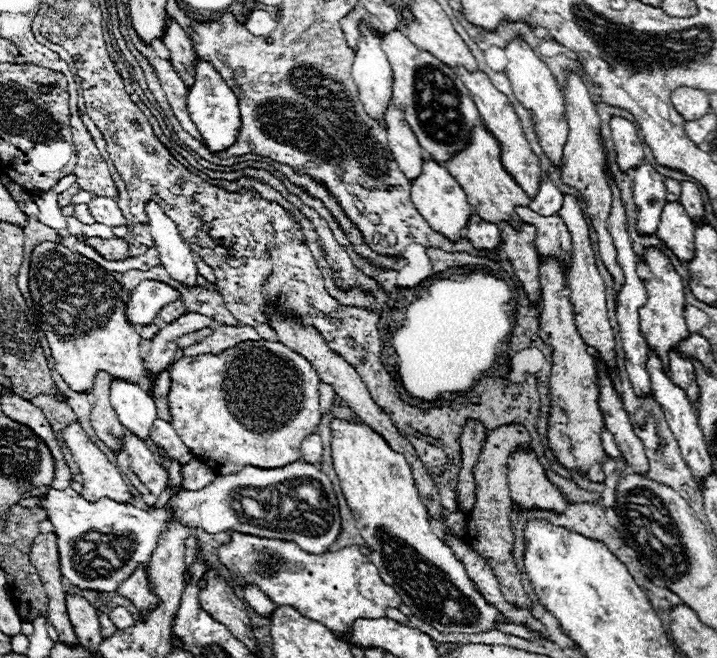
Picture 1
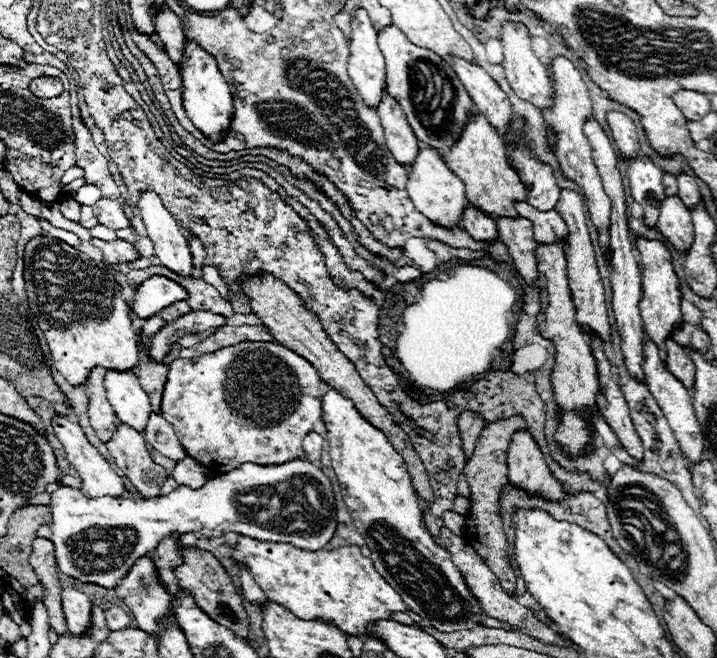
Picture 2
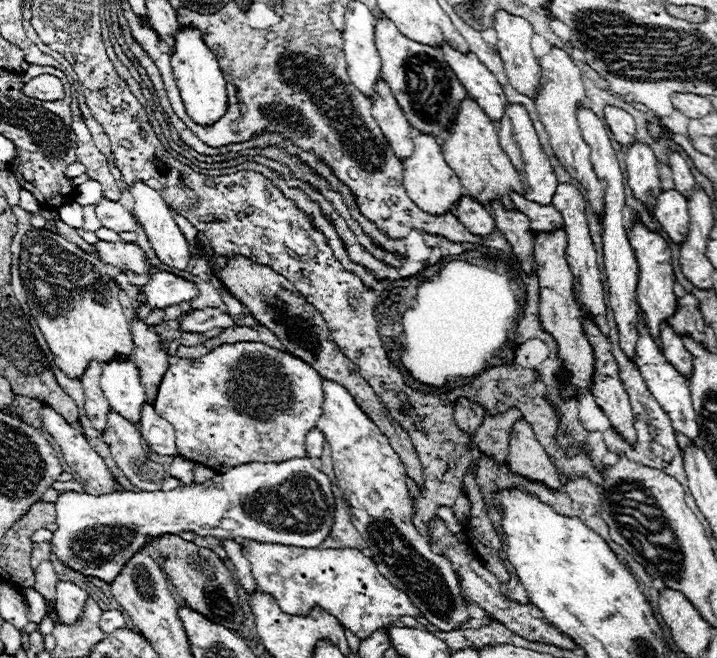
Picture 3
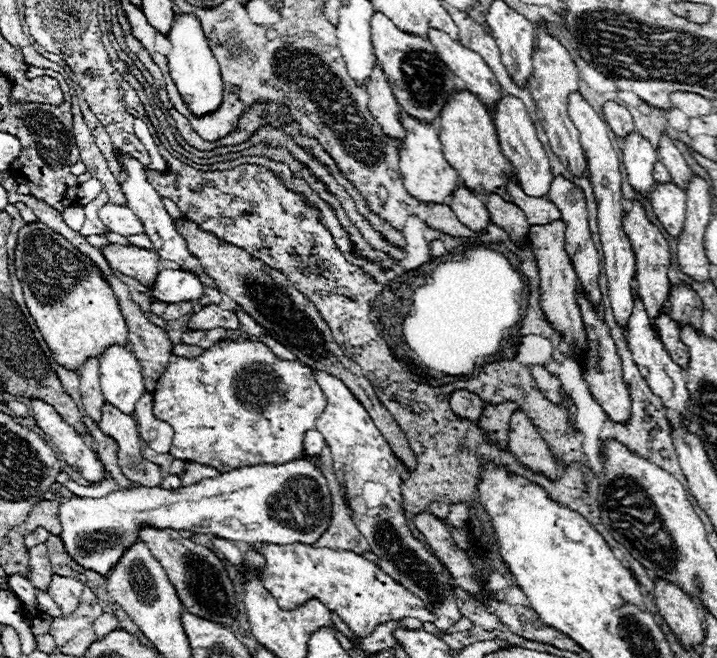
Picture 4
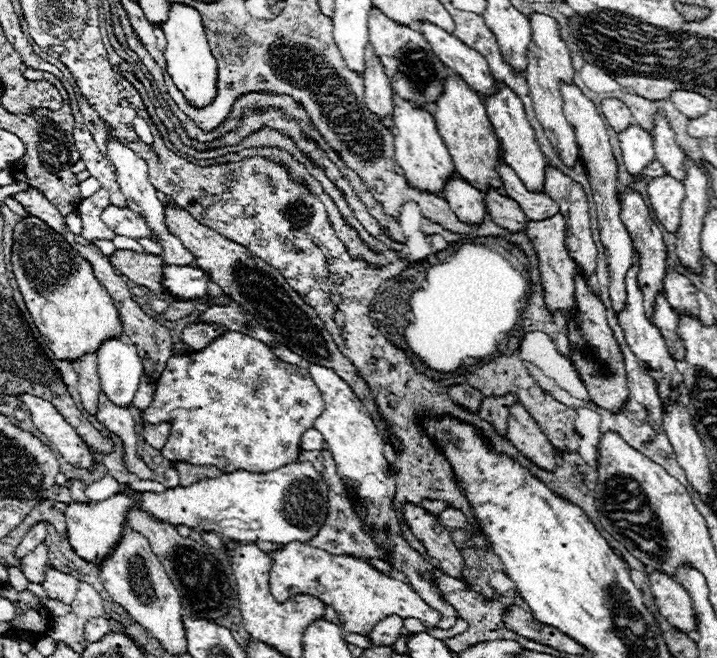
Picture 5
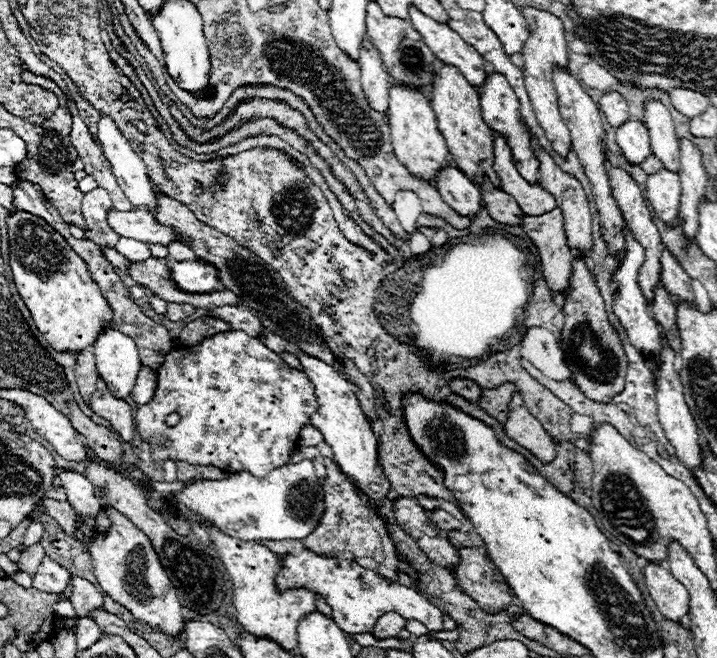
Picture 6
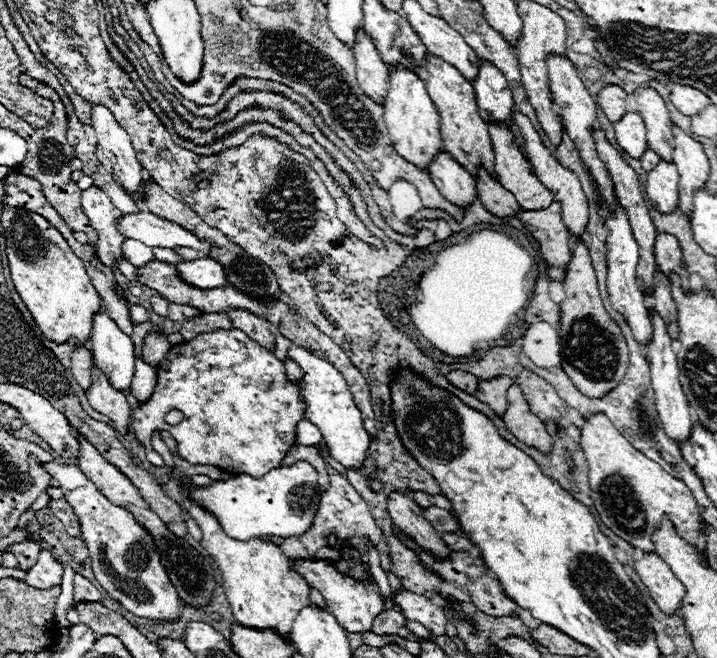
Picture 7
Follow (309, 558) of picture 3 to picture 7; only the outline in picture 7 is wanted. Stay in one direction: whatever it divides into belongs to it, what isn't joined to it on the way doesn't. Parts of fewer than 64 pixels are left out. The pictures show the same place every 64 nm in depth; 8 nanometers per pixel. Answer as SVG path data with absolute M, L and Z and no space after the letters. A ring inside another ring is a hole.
M294 560L292 564L294 564L294 568L298 568L302 572L308 586L320 590L320 594L326 600L326 608L330 608L330 612L334 612L334 616L338 616L342 628L346 628L348 632L362 632L362 630L368 632L372 628L374 618L384 610L378 586L374 582L356 582L352 578L344 578L324 560L316 560L316 562ZM402 590L396 594L396 604L402 608L406 620L416 620L430 630L432 636L442 636L448 618L440 606L434 606L426 596Z

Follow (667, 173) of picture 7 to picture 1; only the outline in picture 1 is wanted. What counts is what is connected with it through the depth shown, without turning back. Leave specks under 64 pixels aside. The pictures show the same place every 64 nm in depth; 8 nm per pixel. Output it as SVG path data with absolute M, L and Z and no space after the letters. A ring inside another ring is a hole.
M666 202L656 236L680 258L692 260L694 256L694 222L680 202Z

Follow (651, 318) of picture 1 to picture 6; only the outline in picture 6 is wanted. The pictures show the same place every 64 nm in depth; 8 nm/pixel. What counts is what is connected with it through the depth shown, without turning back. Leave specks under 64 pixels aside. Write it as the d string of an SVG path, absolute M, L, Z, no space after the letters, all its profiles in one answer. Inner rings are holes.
M606 158L606 162L604 162L604 166L606 166L608 178L610 178L610 182L612 182L612 194L614 194L616 202L618 202L618 206L620 206L620 212L622 212L622 216L624 216L624 222L626 222L626 226L630 228L634 240L644 248L644 262L642 262L640 272L638 272L638 286L642 288L646 300L652 302L652 298L654 298L654 286L660 282L660 252L662 252L662 242L660 242L658 228L656 228L656 224L652 222L650 210L648 210L648 206L646 206L646 200L644 200L644 196L642 196L642 190L640 190L638 184L636 184L636 180L634 180L626 170L612 166L608 158Z

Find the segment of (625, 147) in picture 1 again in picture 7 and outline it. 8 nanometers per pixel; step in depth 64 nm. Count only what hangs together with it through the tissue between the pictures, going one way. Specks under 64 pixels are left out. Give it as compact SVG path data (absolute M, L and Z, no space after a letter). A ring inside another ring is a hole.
M604 84L598 92L598 104L608 116L610 122L616 122L622 114L626 114L626 92L616 84Z

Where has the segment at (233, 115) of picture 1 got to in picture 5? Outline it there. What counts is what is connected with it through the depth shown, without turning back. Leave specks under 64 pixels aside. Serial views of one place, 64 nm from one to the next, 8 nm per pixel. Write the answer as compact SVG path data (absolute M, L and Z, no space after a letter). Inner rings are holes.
M174 2L174 4L170 4L168 20L164 24L158 24L158 28L166 36L166 50L164 50L166 72L172 76L176 88L196 108L202 108L202 106L214 102L214 98L218 96L216 60L210 52L210 46L208 46L208 40L206 40L206 34L204 34L204 24L202 24L202 18L200 18L198 10L194 10L192 6Z

